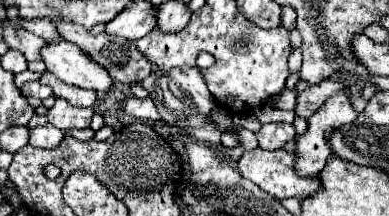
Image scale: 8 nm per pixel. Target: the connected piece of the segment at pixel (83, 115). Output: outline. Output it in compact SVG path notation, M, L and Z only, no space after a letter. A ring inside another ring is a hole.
M55 99L55 105L47 111L49 123L59 127L61 131L71 131L71 129L87 129L91 125L91 117L95 115L93 107L73 107L65 99Z

